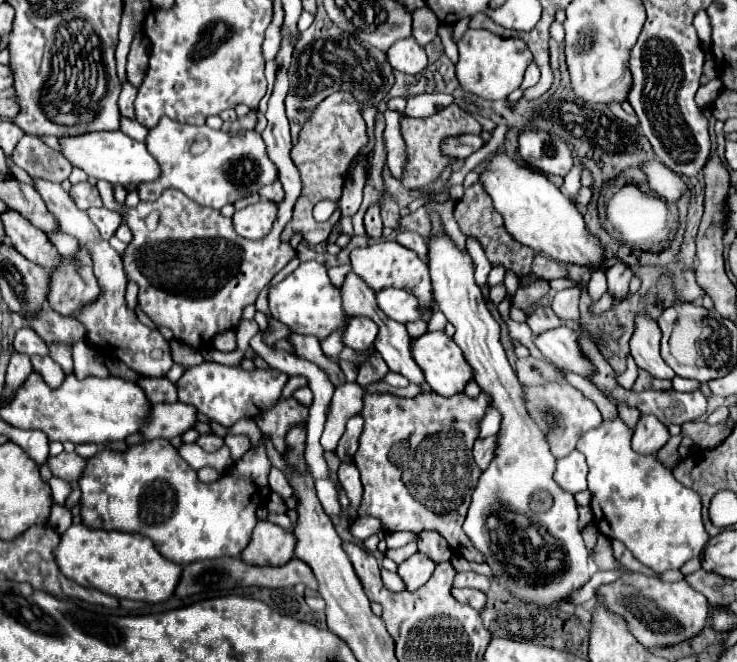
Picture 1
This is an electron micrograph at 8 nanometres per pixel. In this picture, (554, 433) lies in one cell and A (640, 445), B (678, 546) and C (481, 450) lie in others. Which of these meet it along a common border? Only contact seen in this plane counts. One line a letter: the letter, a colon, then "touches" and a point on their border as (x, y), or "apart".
A: apart
B: touches (588, 431)
C: apart

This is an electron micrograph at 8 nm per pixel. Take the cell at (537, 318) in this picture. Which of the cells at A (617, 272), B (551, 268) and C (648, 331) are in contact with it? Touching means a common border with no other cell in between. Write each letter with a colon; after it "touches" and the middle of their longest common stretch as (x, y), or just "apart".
A: apart
B: apart
C: apart

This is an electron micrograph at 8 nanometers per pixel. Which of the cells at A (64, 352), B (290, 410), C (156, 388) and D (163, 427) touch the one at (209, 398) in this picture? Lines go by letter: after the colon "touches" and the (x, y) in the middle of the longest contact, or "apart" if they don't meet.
A: apart
B: touches (268, 410)
C: touches (176, 392)
D: touches (188, 403)

